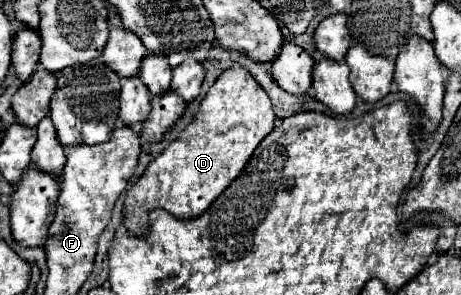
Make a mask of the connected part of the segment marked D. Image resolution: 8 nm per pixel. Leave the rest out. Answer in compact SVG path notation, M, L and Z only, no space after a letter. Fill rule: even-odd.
M233 64L231 68L223 70L215 84L209 88L205 98L199 104L199 112L193 116L193 120L181 130L179 138L169 142L165 150L151 160L151 164L145 168L145 172L137 178L137 182L131 186L125 198L125 226L131 234L141 236L147 226L147 214L155 208L165 208L167 212L175 214L177 218L195 218L199 216L211 202L223 192L227 184L239 174L239 170L245 168L247 160L251 158L253 150L259 146L259 142L275 128L275 112L271 98L267 92L255 82L255 78L249 74L247 68L241 64Z

